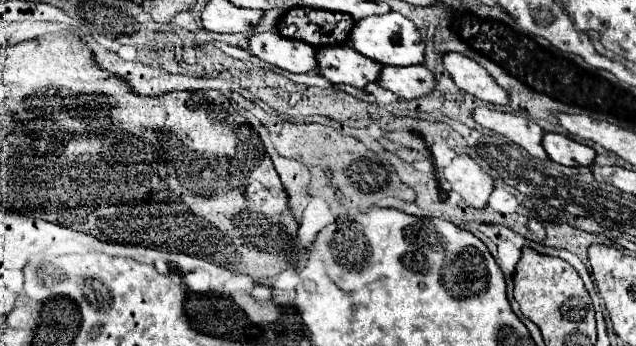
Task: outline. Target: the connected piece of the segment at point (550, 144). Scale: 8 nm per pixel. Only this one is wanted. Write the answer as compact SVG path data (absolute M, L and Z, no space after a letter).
M545 133L543 147L545 147L549 159L553 159L559 165L567 165L567 167L585 165L585 167L589 167L595 161L595 149L591 149L583 143L577 143L565 135Z

